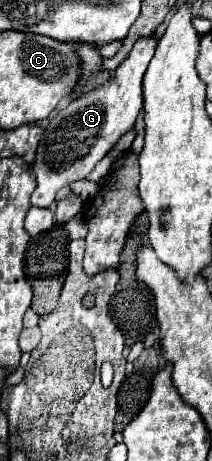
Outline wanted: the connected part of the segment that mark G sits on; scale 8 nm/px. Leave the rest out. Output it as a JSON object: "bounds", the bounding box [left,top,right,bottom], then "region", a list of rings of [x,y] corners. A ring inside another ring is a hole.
{"bounds":[32,34,158,206],"region":[[[154,34],[140,38],[132,46],[128,58],[112,72],[112,78],[106,84],[96,86],[92,92],[72,100],[48,122],[38,146],[36,162],[32,164],[32,174],[38,182],[36,190],[32,192],[34,206],[50,206],[60,188],[70,186],[74,180],[84,180],[110,152],[114,142],[118,142],[120,136],[134,126],[136,116],[144,104],[142,76],[156,52],[156,46],[158,40]]]}

